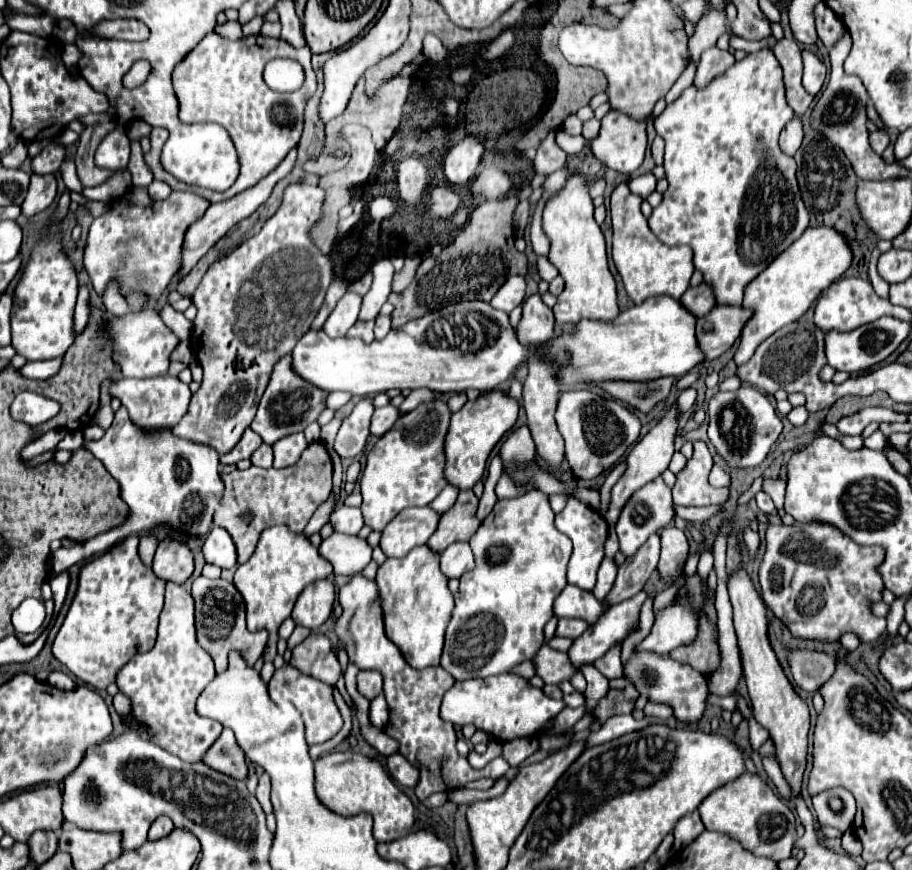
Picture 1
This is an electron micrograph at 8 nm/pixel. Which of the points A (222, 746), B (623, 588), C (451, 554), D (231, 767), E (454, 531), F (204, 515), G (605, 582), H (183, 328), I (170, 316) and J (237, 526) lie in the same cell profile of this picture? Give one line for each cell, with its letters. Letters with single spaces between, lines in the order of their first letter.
A D
B
C
E
F
G
H I
J

